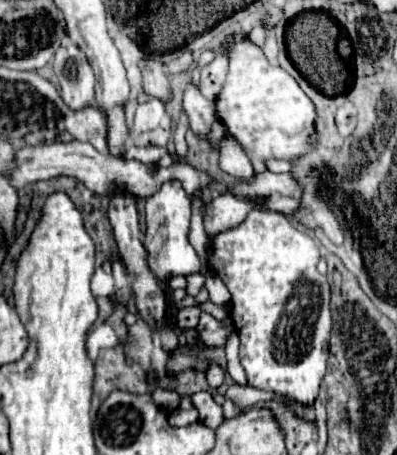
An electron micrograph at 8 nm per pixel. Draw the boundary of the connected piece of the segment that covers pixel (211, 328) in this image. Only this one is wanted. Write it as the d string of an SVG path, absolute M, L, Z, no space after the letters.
M201 311L199 325L195 327L197 339L201 341L203 347L215 349L215 347L225 347L229 335L235 331L231 317L227 315L223 321L215 319L206 311Z

